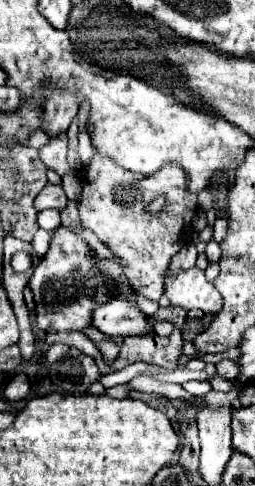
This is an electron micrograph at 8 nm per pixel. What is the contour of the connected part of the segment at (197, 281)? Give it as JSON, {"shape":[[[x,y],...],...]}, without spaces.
{"shape":[[[196,266],[180,272],[174,280],[166,276],[166,294],[170,298],[170,306],[180,306],[184,310],[202,310],[212,316],[222,308],[222,296]]]}

